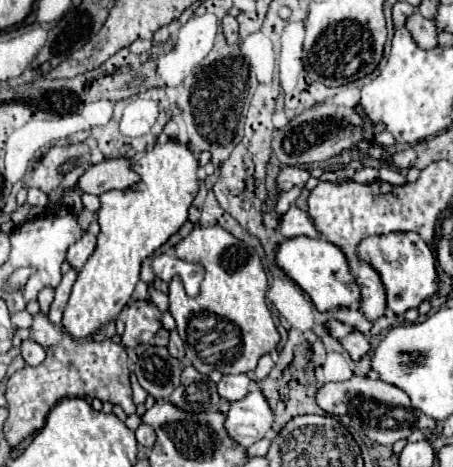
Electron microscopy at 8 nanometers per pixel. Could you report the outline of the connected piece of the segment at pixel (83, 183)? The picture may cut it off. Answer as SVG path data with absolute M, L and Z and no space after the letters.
M106 159L98 165L92 165L84 171L78 179L76 189L80 193L102 195L112 189L128 189L130 185L138 183L138 175L132 171L128 159Z

